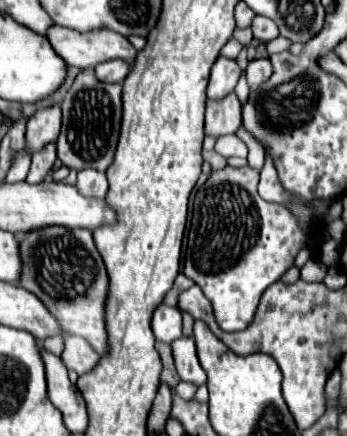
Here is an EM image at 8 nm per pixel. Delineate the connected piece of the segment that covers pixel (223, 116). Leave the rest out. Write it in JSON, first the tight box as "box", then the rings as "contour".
{"box":[206,92,242,136],"contour":[[[232,92],[222,98],[222,102],[206,102],[206,134],[210,136],[226,136],[234,134],[242,124],[242,106]]]}

